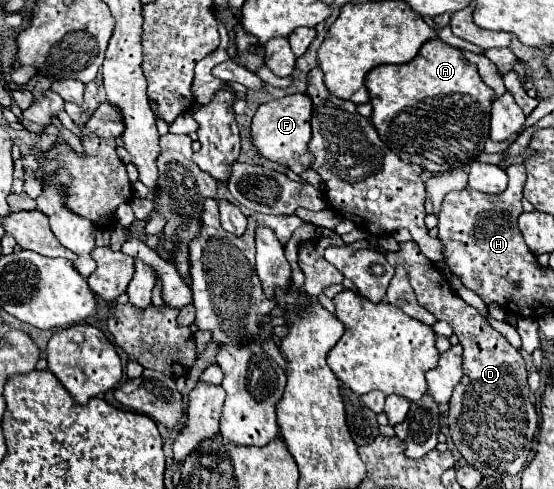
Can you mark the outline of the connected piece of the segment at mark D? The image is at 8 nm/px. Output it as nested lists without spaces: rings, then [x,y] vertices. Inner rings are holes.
[[[414,241],[402,243],[400,251],[388,253],[386,259],[392,265],[406,267],[418,303],[426,307],[436,319],[446,321],[464,347],[464,377],[456,385],[448,409],[450,435],[460,455],[480,473],[520,473],[538,429],[538,415],[526,383],[526,367],[522,355],[514,353],[514,347],[506,343],[506,339],[494,331],[474,307],[464,303],[446,281],[440,285],[440,271],[432,261],[428,261],[428,257],[420,253]]]

